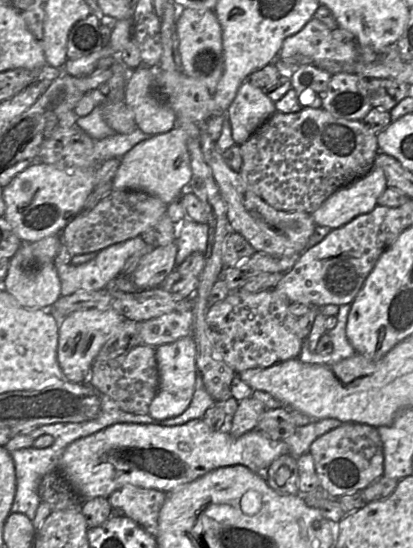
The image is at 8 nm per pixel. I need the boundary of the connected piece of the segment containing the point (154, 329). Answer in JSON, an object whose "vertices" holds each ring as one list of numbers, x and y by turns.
{"vertices":[[172,312,138,323,141,344,158,347,192,335,192,312]]}

